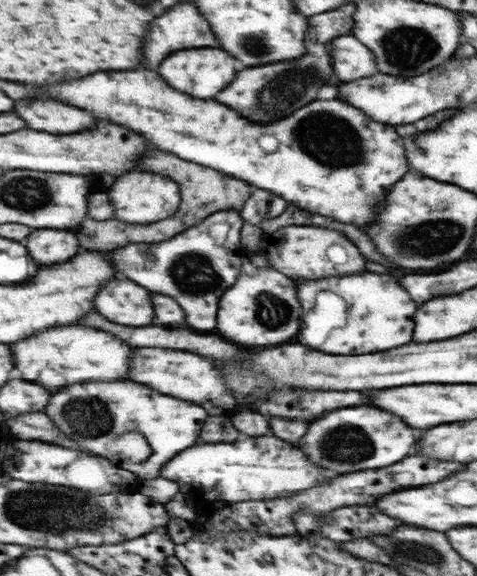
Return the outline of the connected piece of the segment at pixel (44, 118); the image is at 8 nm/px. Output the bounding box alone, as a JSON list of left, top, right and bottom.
[16,101,96,135]

